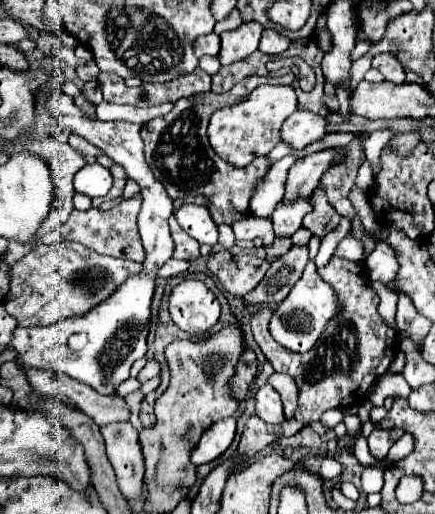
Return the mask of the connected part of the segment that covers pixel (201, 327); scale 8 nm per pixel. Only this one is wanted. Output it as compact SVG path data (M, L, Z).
M181 280L169 298L169 312L173 322L194 335L205 334L221 314L213 292L199 280Z

